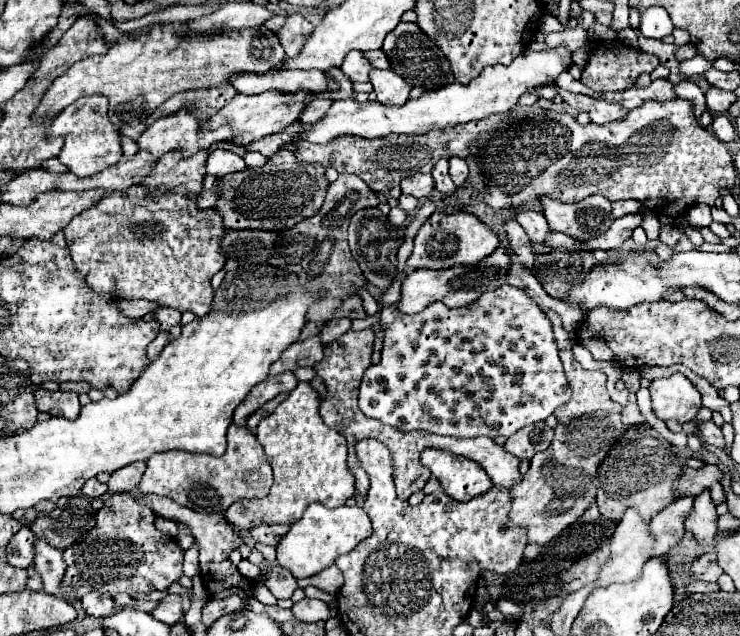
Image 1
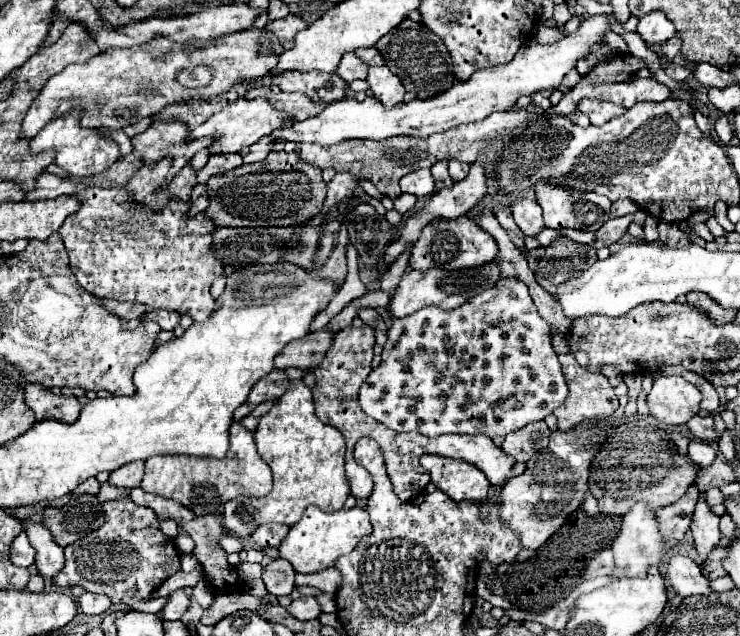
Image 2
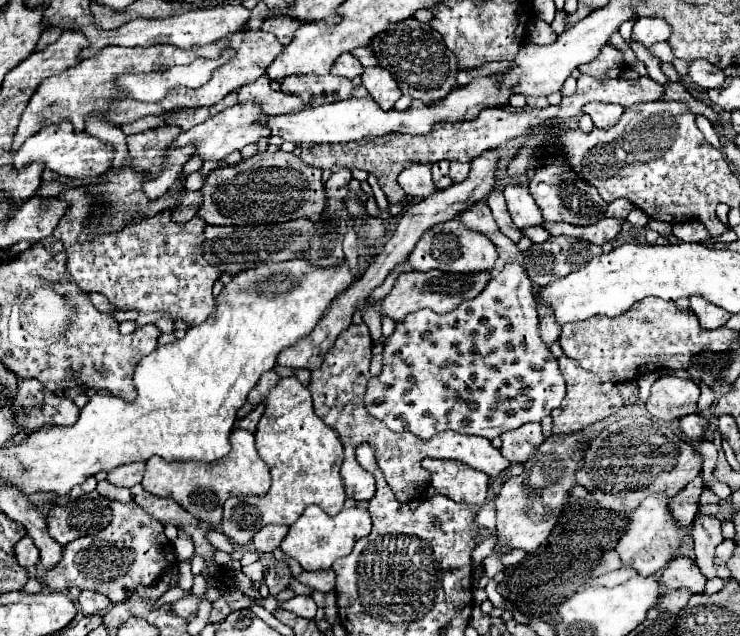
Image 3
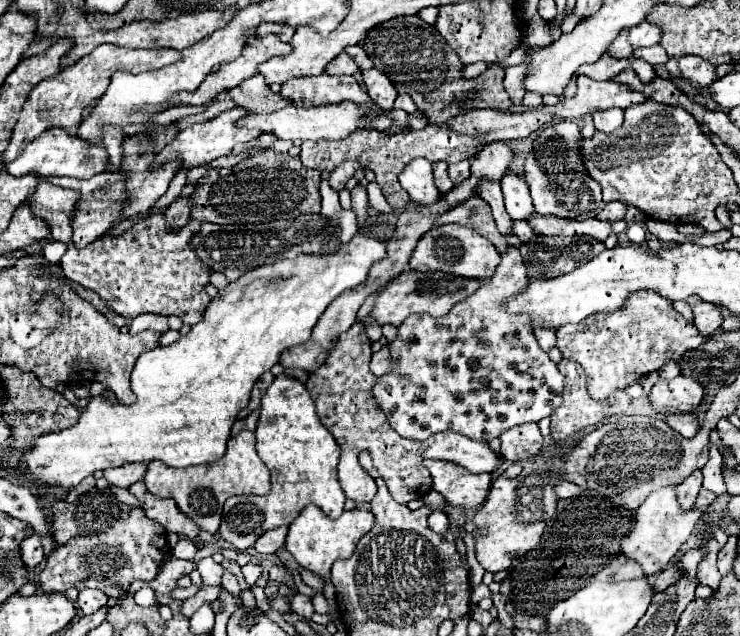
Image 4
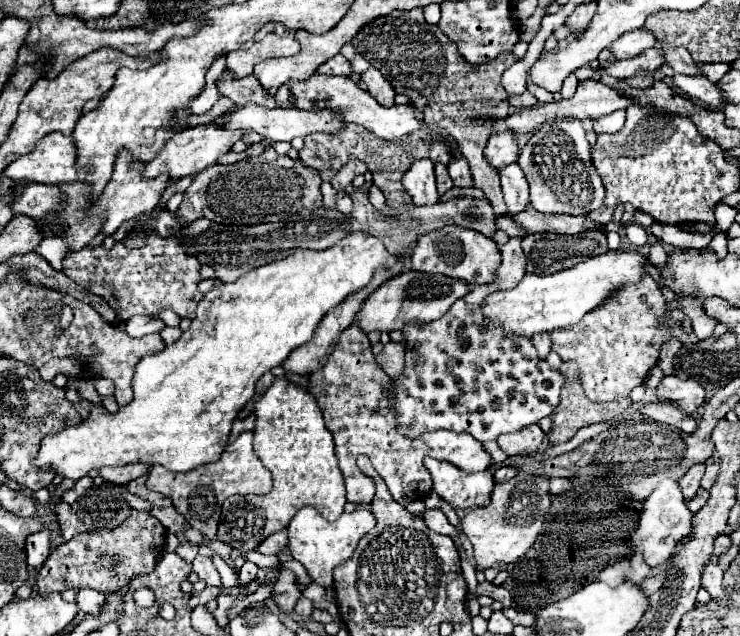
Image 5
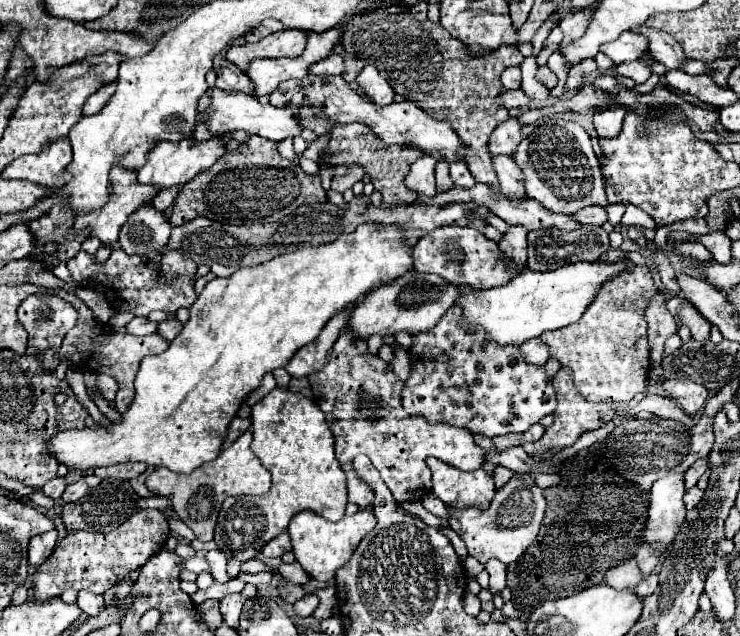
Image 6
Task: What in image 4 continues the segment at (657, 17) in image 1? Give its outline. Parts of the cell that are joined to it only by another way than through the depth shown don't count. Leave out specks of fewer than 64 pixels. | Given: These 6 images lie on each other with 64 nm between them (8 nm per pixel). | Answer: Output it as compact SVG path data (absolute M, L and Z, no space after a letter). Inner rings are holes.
M642 20L638 26L630 28L630 44L634 48L654 46L654 44L660 42L660 38L662 38L662 28L658 24Z

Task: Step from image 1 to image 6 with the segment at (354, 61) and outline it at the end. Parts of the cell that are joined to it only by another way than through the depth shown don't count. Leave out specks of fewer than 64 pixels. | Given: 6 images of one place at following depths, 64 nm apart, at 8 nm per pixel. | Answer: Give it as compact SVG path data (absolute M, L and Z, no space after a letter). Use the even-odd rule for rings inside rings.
M340 54L328 56L326 60L320 60L318 64L314 64L314 68L310 68L310 74L342 74L344 68L344 60Z

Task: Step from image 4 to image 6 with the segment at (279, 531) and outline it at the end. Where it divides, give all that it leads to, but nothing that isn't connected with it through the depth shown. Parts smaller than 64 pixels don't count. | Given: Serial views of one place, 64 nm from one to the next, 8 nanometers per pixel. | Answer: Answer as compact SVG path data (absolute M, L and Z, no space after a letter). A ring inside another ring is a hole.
M282 532L274 540L270 540L270 544L266 544L262 548L262 554L270 556L270 558L276 558L276 556L282 556L284 552L288 552L290 548L292 548L290 546L290 536L288 536L288 532Z

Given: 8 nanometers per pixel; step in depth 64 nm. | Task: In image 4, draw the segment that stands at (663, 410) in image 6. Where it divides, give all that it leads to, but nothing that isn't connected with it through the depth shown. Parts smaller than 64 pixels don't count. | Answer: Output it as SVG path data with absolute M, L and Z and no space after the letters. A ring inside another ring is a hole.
M678 414L678 416L666 416L666 422L676 430L680 432L684 438L694 438L698 428L700 428L700 422L694 414Z

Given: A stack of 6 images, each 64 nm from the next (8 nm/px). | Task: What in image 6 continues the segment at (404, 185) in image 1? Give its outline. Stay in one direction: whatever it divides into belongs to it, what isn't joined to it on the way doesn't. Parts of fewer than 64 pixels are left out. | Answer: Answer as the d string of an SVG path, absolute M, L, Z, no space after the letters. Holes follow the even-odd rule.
M424 156L420 160L416 160L410 166L410 172L404 180L404 184L414 190L418 196L428 196L434 198L436 196L436 184L434 184L434 166L436 160L430 156Z

